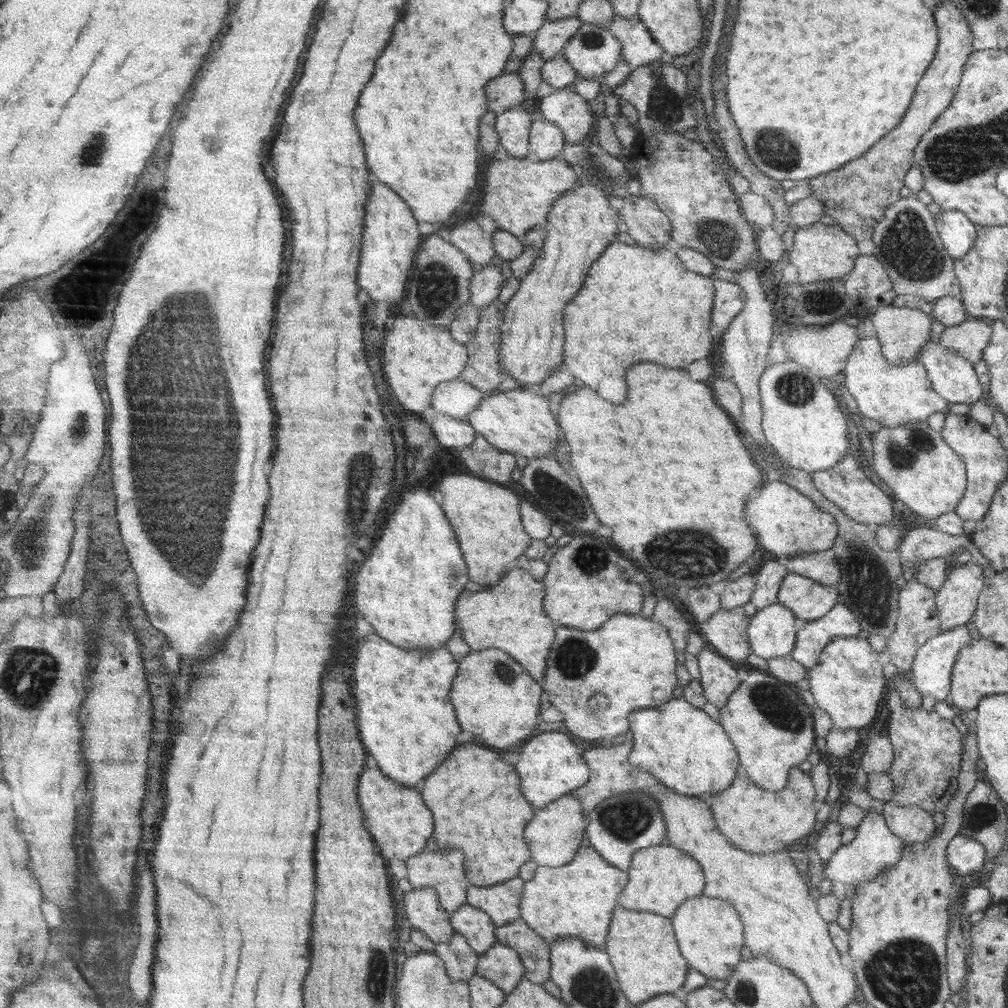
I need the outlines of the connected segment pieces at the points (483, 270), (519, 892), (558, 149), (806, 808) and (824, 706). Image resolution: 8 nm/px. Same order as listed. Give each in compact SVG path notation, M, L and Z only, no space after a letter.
M493 263L484 267L477 266L471 286L472 302L478 308L488 308L500 300L507 281L506 276L502 274L502 269Z
M521 876L490 887L472 884L469 887L468 902L488 912L497 927L506 926L523 918L521 904L525 884Z
M546 118L533 123L531 150L537 160L561 158L567 144L567 137L560 125L554 124Z
M799 766L790 768L788 782L778 792L760 788L740 771L730 787L712 794L711 808L723 836L736 848L752 853L789 851L794 842L819 828L815 798L814 783Z
M836 637L824 647L818 664L810 668L807 674L810 682L808 690L818 708L827 712L832 719L833 728L859 729L873 722L884 696L885 679L878 653L870 647L867 639Z

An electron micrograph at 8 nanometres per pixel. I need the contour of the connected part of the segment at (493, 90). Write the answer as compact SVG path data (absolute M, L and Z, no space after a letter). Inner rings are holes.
M518 73L503 74L492 80L487 88L490 111L499 115L520 107L527 100L527 86Z

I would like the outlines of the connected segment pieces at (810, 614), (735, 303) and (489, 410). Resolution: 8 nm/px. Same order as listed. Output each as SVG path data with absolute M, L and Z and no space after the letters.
M789 572L778 592L777 603L789 608L801 622L819 620L838 603L836 587L819 584L807 577Z
M714 278L715 298L712 322L717 330L725 332L732 319L742 312L746 300L740 286L726 279Z
M520 388L494 393L491 397L486 395L479 409L469 416L469 420L496 448L521 454L529 460L551 456L561 445L564 436L559 418L552 412L550 400L536 389Z

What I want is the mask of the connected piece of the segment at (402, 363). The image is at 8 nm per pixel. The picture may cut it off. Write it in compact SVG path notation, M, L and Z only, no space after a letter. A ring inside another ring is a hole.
M400 314L388 336L384 370L396 397L412 412L421 414L435 408L436 389L442 383L460 379L471 359L467 345L456 340L449 326L434 326L419 317Z

